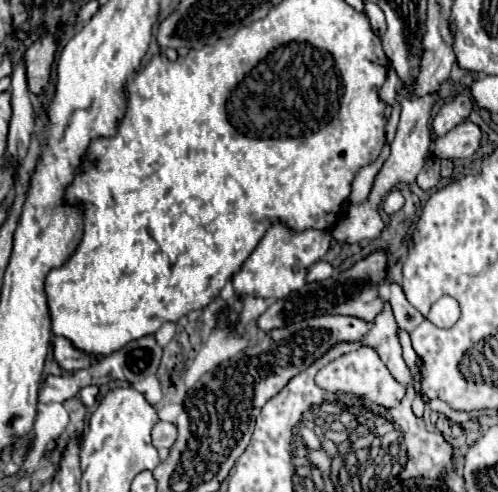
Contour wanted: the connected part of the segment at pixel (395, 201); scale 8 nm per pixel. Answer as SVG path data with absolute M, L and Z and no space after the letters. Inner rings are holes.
M392 191L384 202L383 210L387 215L392 215L402 208L404 202L405 200L400 191Z

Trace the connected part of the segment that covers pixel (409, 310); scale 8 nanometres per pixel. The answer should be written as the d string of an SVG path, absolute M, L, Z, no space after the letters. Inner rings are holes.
M390 281L390 305L392 305L392 311L394 311L394 317L396 317L396 323L400 329L404 331L412 331L416 325L420 325L424 321L424 317L408 303L402 287L394 281Z

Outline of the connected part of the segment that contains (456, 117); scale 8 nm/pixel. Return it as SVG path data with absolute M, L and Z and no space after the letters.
M458 95L454 101L444 103L440 113L434 117L434 123L432 123L434 133L446 135L452 127L466 121L470 111L472 111L472 101L470 101L470 97L464 97L464 95Z

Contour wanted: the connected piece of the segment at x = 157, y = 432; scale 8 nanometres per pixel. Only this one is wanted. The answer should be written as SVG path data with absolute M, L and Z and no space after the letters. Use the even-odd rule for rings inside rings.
M160 421L160 423L156 423L156 427L152 429L152 443L154 443L154 447L156 447L160 453L170 451L172 445L176 443L176 437L178 437L176 425L172 425L172 423Z

